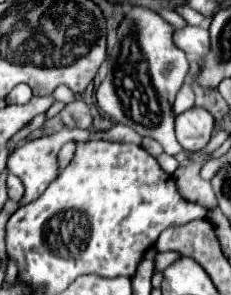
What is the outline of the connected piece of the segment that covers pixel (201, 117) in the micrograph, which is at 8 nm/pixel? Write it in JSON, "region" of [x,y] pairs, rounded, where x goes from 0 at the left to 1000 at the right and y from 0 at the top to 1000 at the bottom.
{"region":[[[831,363],[762,397],[762,464],[788,505],[874,505],[926,444],[926,397],[874,369]]]}

